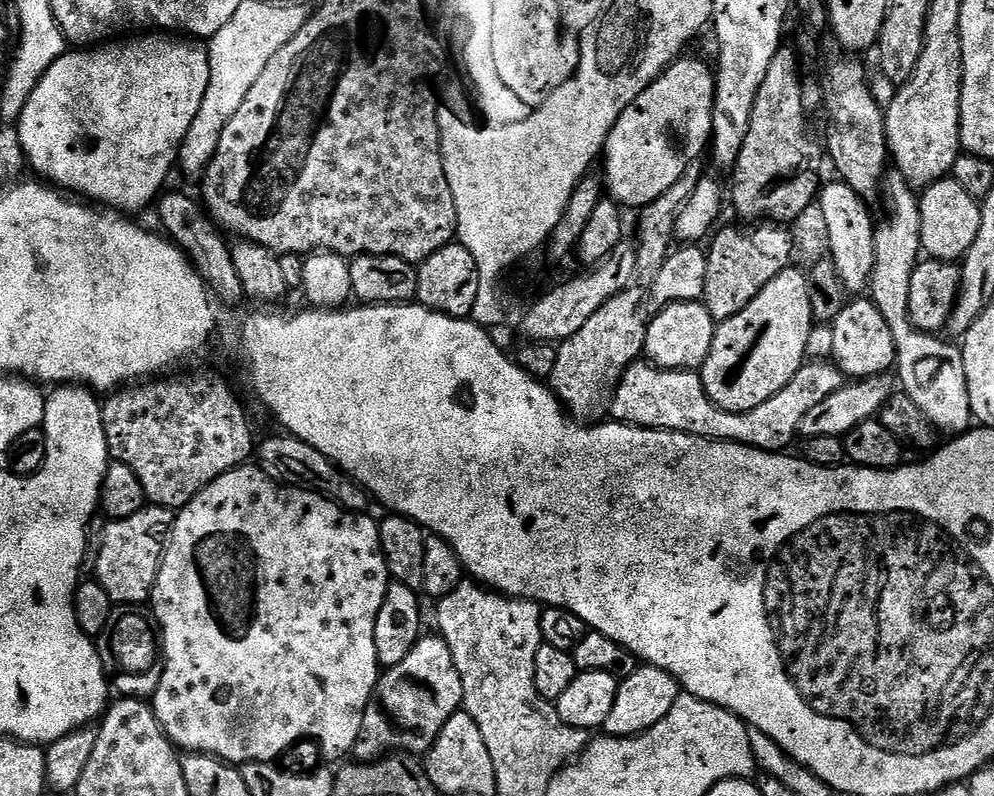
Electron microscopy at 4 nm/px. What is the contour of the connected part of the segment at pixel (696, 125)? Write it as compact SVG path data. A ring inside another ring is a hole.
M681 55L665 72L656 79L638 98L634 98L632 104L628 104L614 122L614 126L608 135L608 141L604 143L602 164L604 160L604 172L602 171L602 184L607 195L616 204L625 209L639 210L645 208L654 198L662 198L678 178L688 167L690 162L696 162L700 151L707 149L712 136L712 111L714 110L716 73L713 65L699 60L696 56Z

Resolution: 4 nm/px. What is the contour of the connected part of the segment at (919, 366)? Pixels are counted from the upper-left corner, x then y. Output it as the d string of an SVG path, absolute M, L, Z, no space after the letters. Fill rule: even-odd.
M892 170L882 181L882 196L888 213L884 221L875 225L874 270L870 285L870 299L886 318L886 326L894 334L896 347L895 371L900 372L898 384L903 392L926 414L926 418L936 427L937 433L963 434L973 427L974 417L970 406L970 390L966 386L966 366L964 353L959 347L939 340L939 335L920 332L908 316L910 300L910 274L915 270L920 246L920 202L911 184L902 173Z

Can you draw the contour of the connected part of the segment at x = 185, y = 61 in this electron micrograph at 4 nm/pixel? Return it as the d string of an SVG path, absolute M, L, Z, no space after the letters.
M140 34L135 38L120 38L115 42L105 42L99 46L89 47L87 50L65 51L45 70L36 89L30 94L18 121L27 167L31 171L33 168L40 175L37 177L41 181L65 193L75 194L85 201L95 202L97 205L113 209L121 214L136 214L132 212L142 211L148 203L151 205L165 191L164 183L172 172L172 166L174 170L180 144L186 138L187 130L190 129L190 124L194 122L195 115L203 104L203 95L206 94L208 82L210 82L210 62L207 47L203 43L193 42L188 38L173 38L168 34Z

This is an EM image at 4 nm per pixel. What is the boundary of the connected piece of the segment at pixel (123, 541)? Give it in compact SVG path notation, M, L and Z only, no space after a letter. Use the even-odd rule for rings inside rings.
M145 506L138 514L107 525L96 556L94 579L110 594L113 605L143 605L151 597L162 559L162 537L171 529L173 519L173 509Z

